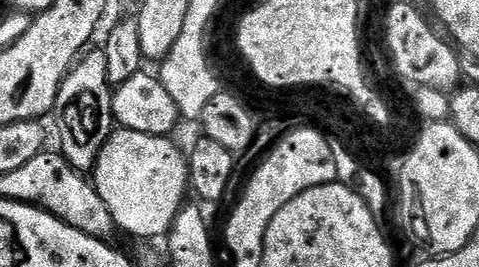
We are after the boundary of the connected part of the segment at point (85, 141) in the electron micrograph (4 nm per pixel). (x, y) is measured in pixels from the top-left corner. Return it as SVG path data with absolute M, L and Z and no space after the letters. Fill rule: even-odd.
M102 49L90 51L76 62L63 79L53 112L54 118L59 118L58 150L69 161L69 165L73 165L73 169L84 173L94 172L101 149L116 126L115 117L111 114L113 88L108 83L108 61L105 61Z

